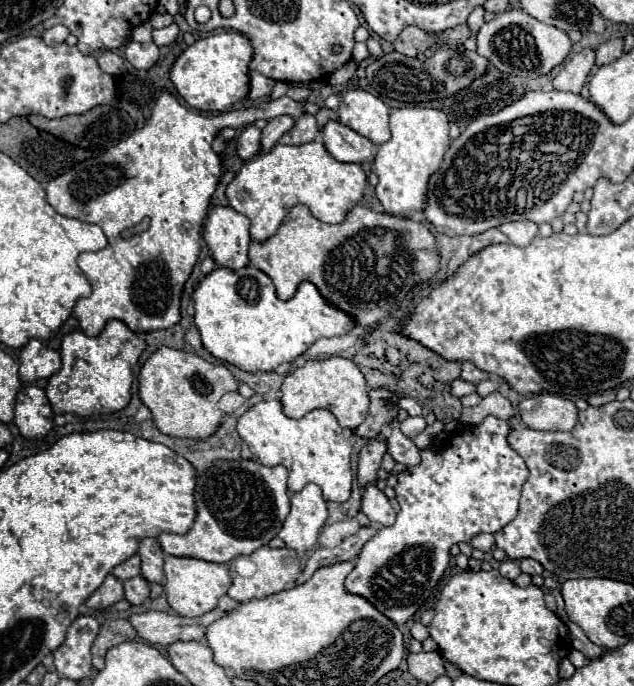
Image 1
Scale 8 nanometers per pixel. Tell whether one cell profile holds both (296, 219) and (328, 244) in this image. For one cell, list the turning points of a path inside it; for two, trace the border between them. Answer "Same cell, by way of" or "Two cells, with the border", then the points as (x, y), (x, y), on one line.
Same cell, by way of (314, 228)

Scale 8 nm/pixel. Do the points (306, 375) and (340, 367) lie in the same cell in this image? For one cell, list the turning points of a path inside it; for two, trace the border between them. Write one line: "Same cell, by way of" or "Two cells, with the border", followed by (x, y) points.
Same cell, by way of (322, 378), (334, 380), (341, 368)

